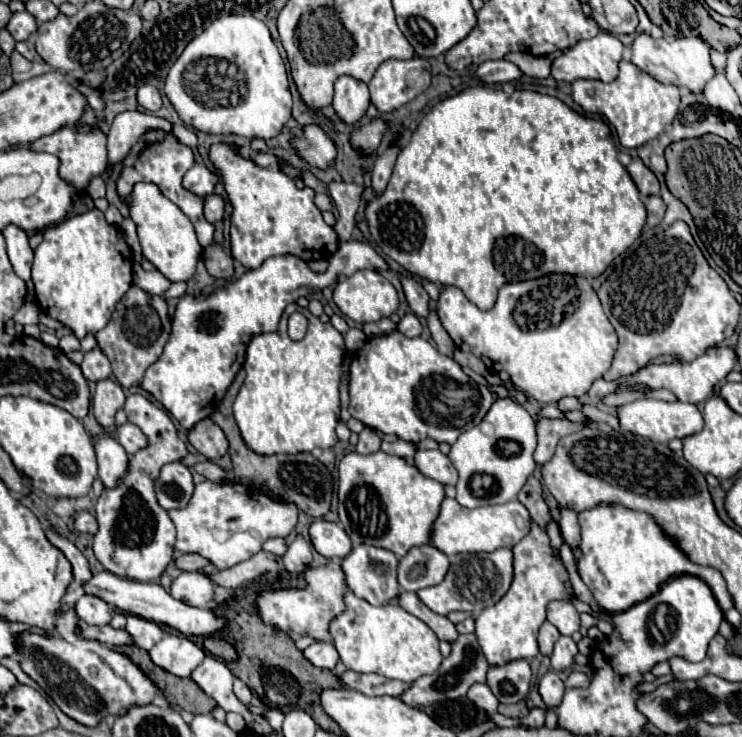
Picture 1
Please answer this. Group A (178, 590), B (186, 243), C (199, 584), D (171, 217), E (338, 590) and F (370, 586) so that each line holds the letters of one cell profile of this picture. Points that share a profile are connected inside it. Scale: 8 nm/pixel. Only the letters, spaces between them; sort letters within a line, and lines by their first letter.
A C
B D
E
F

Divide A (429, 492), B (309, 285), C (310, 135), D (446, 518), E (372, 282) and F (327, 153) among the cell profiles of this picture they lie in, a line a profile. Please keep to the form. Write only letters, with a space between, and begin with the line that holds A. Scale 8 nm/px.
A
B
C F
D
E

